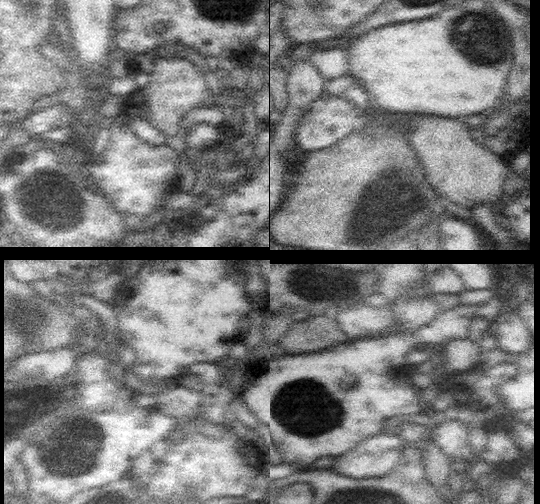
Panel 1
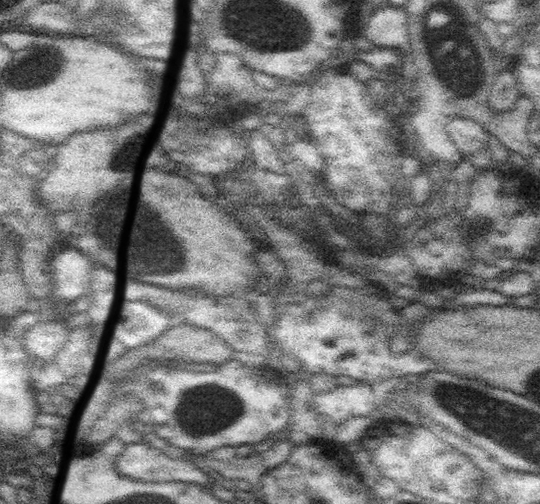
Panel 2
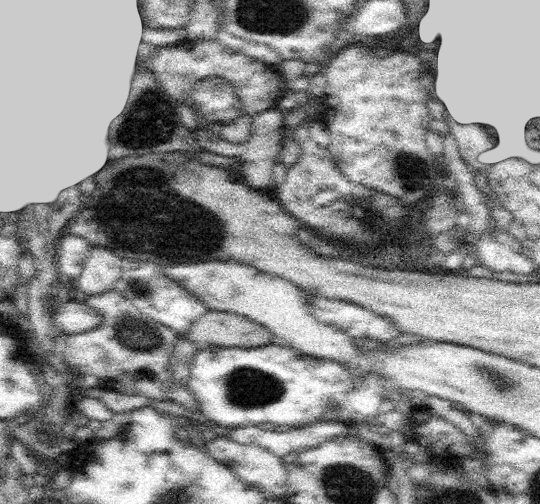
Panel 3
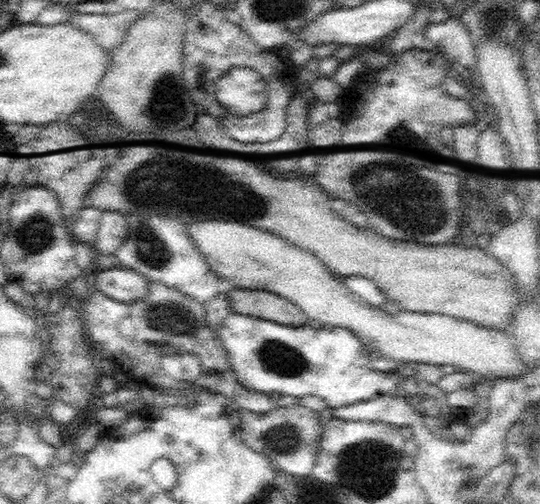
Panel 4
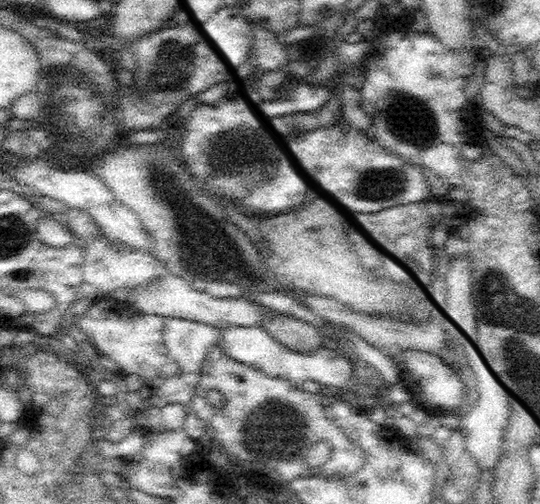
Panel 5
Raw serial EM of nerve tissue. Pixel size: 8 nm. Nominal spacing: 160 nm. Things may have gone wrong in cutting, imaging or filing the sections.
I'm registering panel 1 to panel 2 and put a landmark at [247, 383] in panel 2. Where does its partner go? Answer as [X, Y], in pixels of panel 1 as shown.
[267, 372]

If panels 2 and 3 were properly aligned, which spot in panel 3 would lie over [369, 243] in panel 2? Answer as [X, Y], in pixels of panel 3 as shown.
[392, 221]

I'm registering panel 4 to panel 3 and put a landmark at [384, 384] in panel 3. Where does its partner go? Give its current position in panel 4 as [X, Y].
[401, 358]

